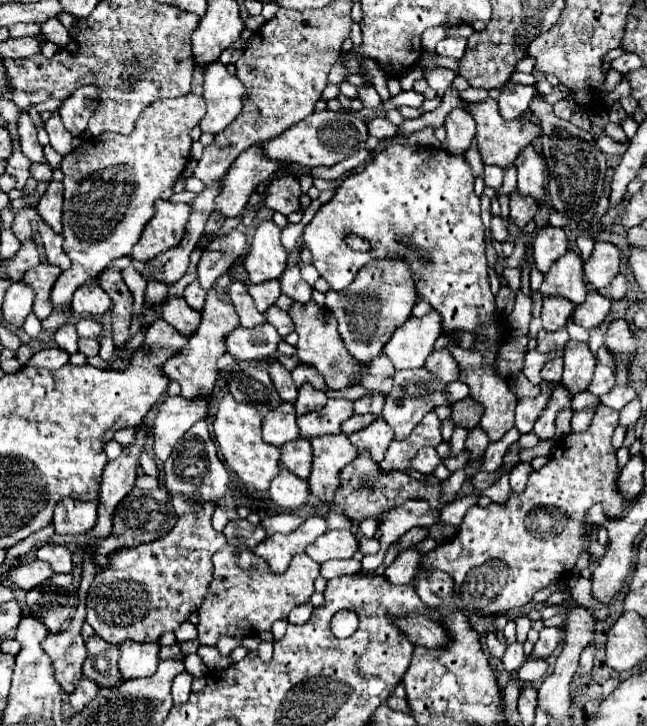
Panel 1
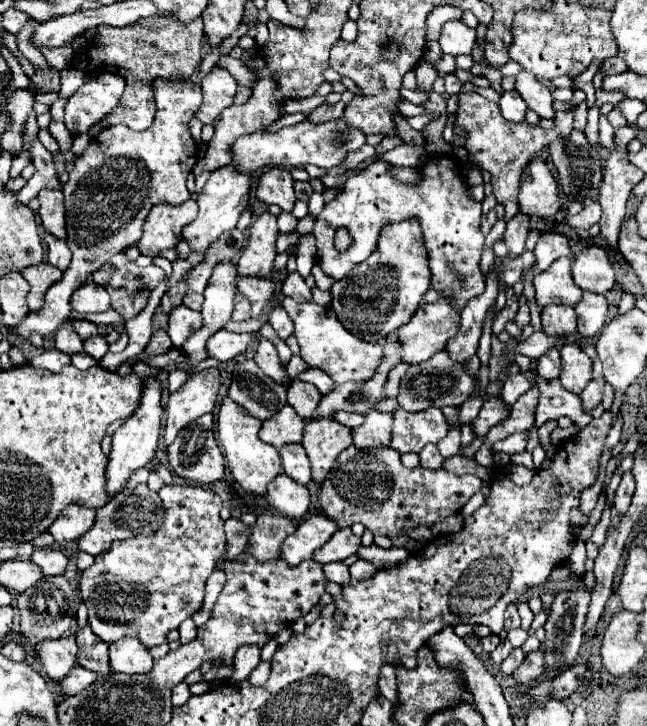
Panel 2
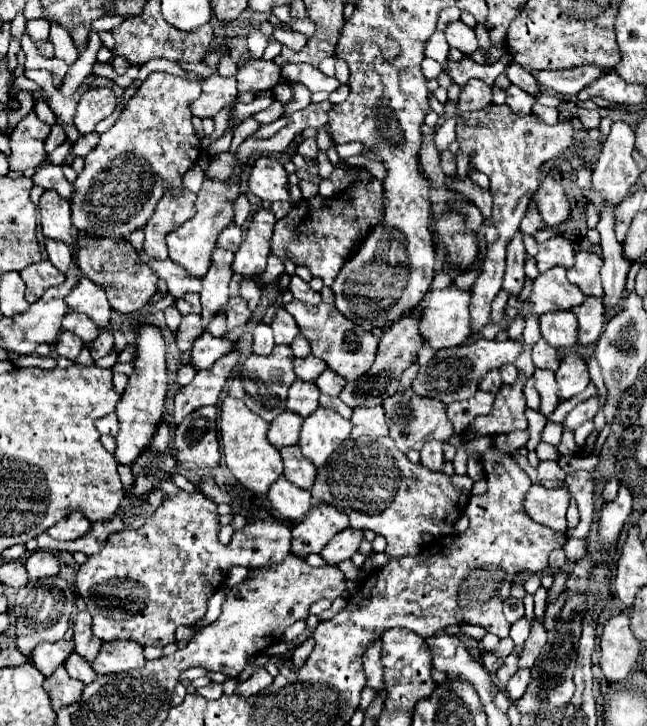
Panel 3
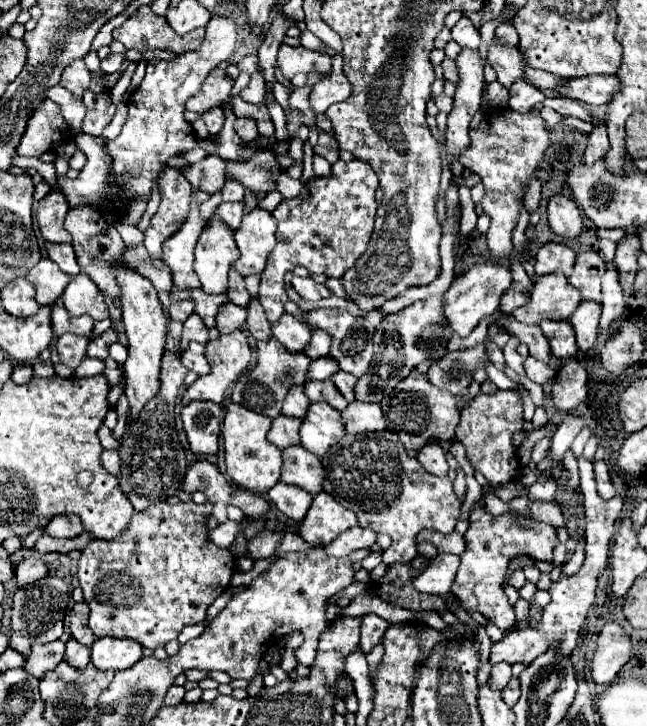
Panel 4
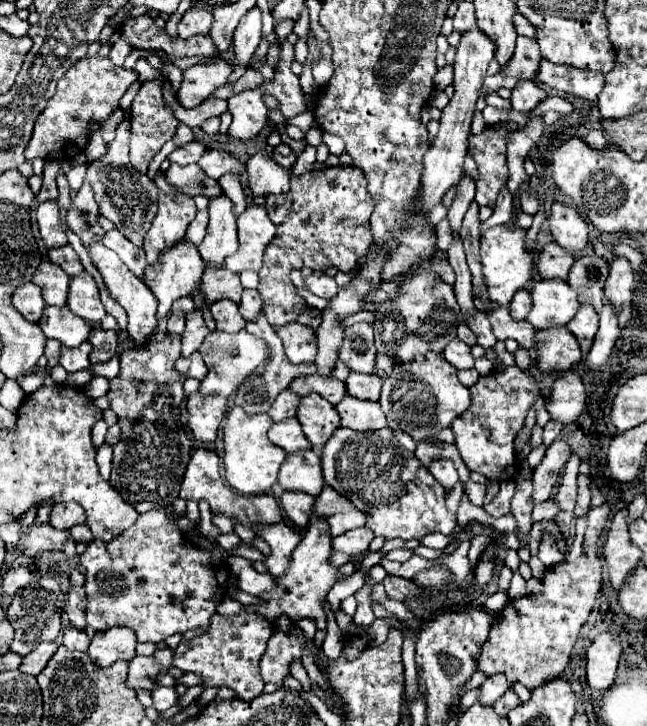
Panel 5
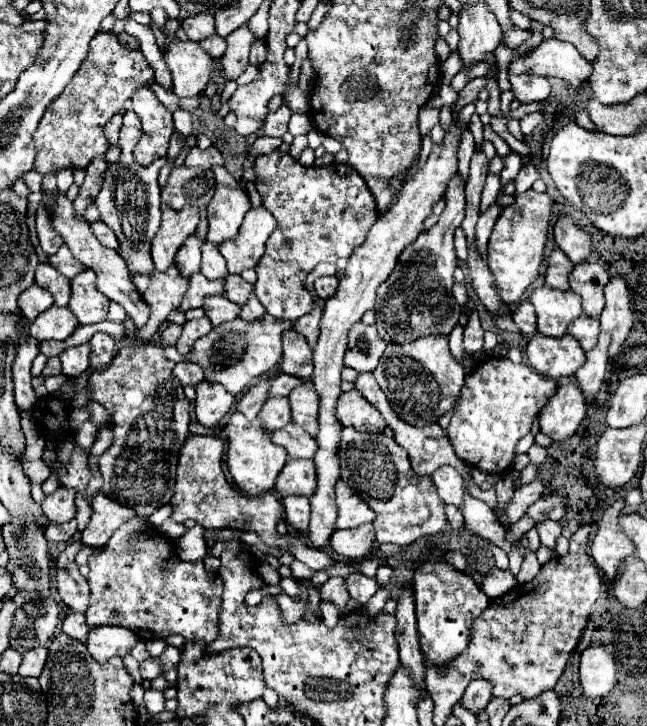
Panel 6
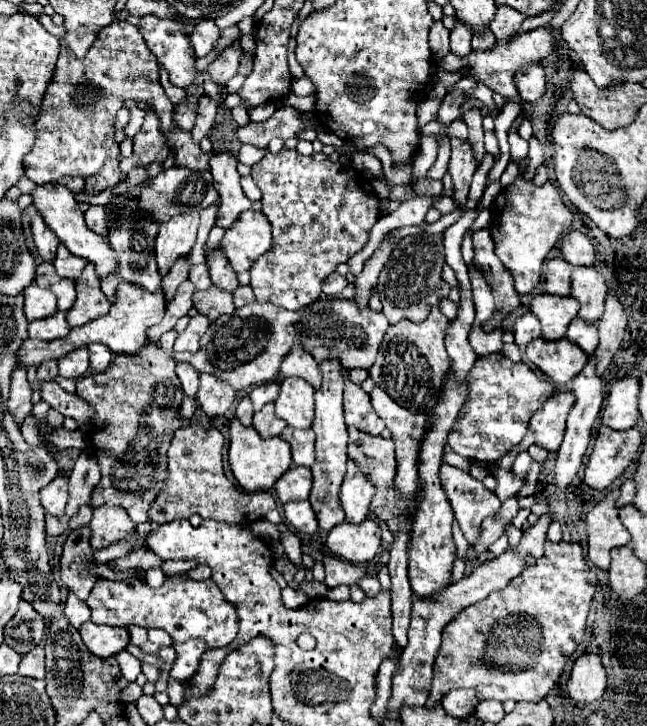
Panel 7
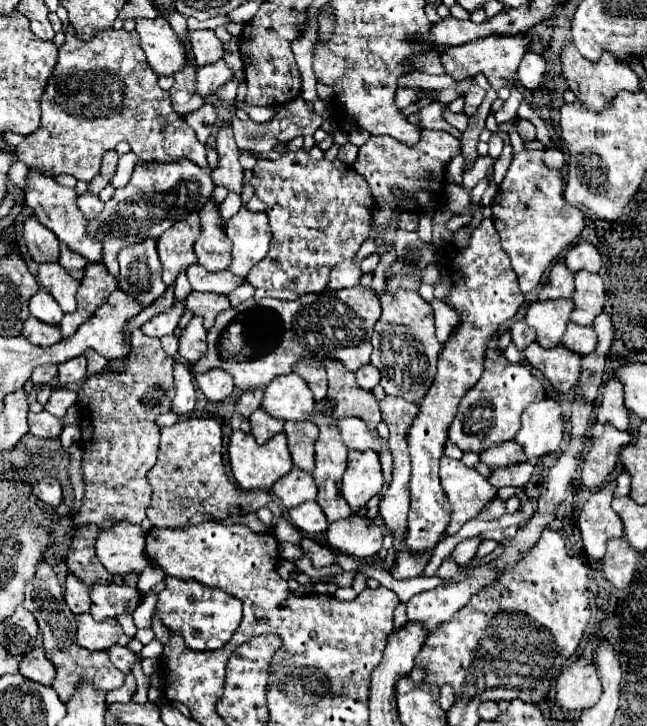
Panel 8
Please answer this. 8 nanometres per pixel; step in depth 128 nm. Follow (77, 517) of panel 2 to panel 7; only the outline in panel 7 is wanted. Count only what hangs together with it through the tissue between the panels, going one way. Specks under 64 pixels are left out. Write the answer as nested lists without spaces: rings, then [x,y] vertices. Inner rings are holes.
[[[64,472],[56,476],[54,482],[50,482],[50,486],[42,488],[40,500],[42,500],[46,514],[52,514],[56,518],[64,516],[64,508],[68,502],[68,478],[64,476]]]

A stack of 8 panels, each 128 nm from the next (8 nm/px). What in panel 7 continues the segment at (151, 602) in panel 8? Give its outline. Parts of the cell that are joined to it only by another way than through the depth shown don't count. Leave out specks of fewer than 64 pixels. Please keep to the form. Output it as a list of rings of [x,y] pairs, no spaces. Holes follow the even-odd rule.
[[[150,568],[150,570],[146,570],[146,580],[148,580],[148,584],[152,586],[152,588],[158,588],[158,586],[162,586],[164,584],[164,572],[160,570],[160,568]],[[148,630],[148,638],[150,638],[150,642],[156,642],[156,644],[160,644],[160,646],[172,646],[172,638],[164,632],[164,630]]]

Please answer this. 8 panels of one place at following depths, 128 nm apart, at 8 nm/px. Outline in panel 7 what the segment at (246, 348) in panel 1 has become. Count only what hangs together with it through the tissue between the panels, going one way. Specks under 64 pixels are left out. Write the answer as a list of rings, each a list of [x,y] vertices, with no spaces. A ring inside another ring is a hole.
[[[180,362],[178,366],[176,366],[176,374],[178,374],[178,378],[180,378],[180,382],[182,382],[182,388],[184,388],[184,392],[188,394],[188,396],[196,396],[196,390],[198,390],[198,372],[196,372],[196,368],[192,366],[192,364],[188,364],[188,362]]]

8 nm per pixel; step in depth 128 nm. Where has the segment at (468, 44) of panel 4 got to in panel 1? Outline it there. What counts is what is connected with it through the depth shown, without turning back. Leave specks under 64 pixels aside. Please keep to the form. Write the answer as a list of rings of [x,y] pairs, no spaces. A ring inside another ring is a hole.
[[[444,38],[436,46],[438,56],[450,56],[456,60],[462,58],[464,50],[466,50],[466,38]]]

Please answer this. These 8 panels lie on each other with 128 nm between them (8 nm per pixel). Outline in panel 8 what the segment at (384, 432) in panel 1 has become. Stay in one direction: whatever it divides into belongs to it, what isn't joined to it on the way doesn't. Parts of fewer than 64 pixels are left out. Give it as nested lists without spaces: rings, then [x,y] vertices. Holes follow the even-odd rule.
[[[326,360],[324,362],[328,372],[328,396],[336,402],[334,416],[336,418],[360,418],[370,428],[376,428],[380,422],[378,400],[370,390],[362,390],[356,384],[354,372],[346,370],[340,362]]]

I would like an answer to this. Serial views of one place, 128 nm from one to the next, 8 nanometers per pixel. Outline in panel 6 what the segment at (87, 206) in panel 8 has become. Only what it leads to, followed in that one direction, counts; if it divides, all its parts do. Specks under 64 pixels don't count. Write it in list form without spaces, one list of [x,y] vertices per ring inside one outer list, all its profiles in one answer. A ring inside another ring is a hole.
[[[94,222],[94,224],[90,224],[90,226],[92,226],[92,232],[96,234],[96,238],[98,238],[106,248],[112,248],[112,250],[120,252],[120,242],[118,242],[118,238],[116,238],[116,234],[114,234],[112,228],[108,228],[104,222]]]

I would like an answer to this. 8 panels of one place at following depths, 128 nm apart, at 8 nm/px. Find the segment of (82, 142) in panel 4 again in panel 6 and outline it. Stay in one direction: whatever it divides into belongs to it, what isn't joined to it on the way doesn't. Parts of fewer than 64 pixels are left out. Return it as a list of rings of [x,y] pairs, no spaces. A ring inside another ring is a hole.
[[[126,112],[124,124],[120,130],[120,140],[118,140],[118,148],[122,154],[116,164],[108,164],[102,190],[96,198],[96,206],[102,214],[104,224],[108,224],[118,234],[118,242],[122,246],[122,256],[126,258],[128,268],[150,274],[150,270],[154,268],[154,264],[150,262],[150,242],[160,226],[160,204],[162,204],[156,178],[158,178],[158,170],[162,166],[158,162],[154,162],[152,166],[142,168],[134,162],[132,150],[140,138],[140,130],[142,130],[142,126],[138,122],[138,116],[134,112]]]

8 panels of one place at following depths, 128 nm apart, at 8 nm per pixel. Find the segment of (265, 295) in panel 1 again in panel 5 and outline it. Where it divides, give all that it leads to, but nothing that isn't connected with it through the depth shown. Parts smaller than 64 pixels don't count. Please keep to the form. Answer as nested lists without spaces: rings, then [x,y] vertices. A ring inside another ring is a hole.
[[[226,266],[222,268],[210,268],[202,276],[202,284],[198,288],[206,296],[206,304],[214,304],[218,300],[234,300],[236,304],[242,298],[242,284],[236,272],[228,270]]]

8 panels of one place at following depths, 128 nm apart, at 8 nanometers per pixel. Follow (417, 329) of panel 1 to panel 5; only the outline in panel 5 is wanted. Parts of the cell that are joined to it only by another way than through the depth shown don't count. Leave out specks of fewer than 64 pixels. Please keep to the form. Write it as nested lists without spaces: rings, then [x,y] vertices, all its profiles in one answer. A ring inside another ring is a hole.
[[[512,224],[494,226],[494,228],[490,228],[490,230],[486,230],[482,234],[480,256],[482,256],[482,276],[484,276],[484,286],[488,290],[488,300],[484,302],[478,292],[472,292],[474,308],[478,312],[488,314],[492,310],[492,304],[506,306],[510,302],[510,298],[516,294],[516,290],[530,282],[532,266],[534,266],[532,264],[534,262],[534,254],[526,252],[524,234],[526,234],[526,230],[522,230],[518,226],[512,226]]]

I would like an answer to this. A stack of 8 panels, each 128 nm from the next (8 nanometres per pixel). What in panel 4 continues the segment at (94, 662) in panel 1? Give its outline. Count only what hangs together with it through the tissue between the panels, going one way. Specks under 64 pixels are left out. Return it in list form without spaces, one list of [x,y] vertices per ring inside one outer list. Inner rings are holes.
[[[86,602],[74,604],[74,608],[70,610],[70,634],[74,640],[78,640],[82,646],[90,648],[94,644],[94,634],[88,628],[88,606]]]

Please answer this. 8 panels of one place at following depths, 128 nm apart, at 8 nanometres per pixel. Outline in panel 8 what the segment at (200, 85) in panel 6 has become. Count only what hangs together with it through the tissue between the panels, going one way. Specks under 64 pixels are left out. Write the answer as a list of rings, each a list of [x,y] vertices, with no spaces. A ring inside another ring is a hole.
[[[164,16],[156,20],[138,18],[136,32],[140,36],[140,46],[146,54],[146,60],[156,74],[174,76],[184,68],[186,48]]]

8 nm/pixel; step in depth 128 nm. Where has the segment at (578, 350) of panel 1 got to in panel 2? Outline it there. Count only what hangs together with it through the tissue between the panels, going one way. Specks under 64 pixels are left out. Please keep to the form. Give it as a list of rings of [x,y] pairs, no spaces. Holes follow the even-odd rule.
[[[564,344],[560,354],[562,354],[562,374],[560,374],[562,386],[574,394],[580,394],[586,382],[592,380],[592,358],[586,356],[576,344]]]

